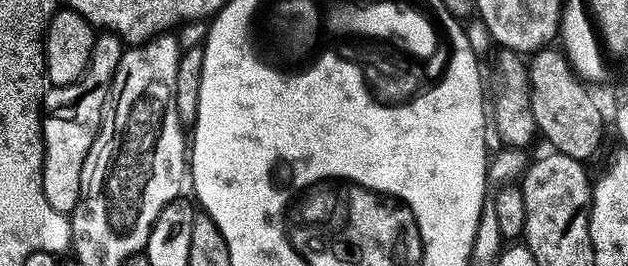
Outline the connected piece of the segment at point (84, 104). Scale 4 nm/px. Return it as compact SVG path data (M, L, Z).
M100 31L93 42L91 61L87 63L81 78L72 84L61 84L47 91L46 96L53 100L53 98L65 98L75 94L73 86L77 86L77 94L83 94L83 98L79 100L79 108L75 108L79 110L75 116L77 122L89 122L87 128L83 128L81 124L53 126L55 115L52 112L46 113L43 117L43 189L45 198L49 198L49 206L53 206L53 210L70 214L79 205L85 191L85 169L88 167L95 140L99 137L99 128L103 125L104 109L108 107L111 95L111 83L124 51L124 41L120 40L114 31Z

